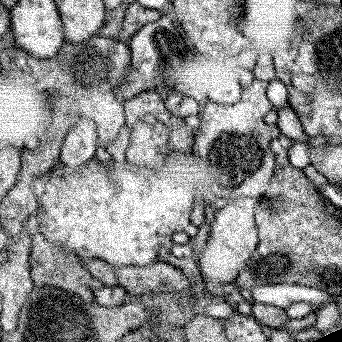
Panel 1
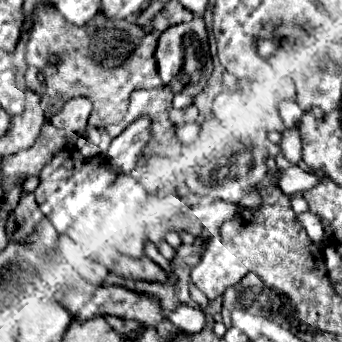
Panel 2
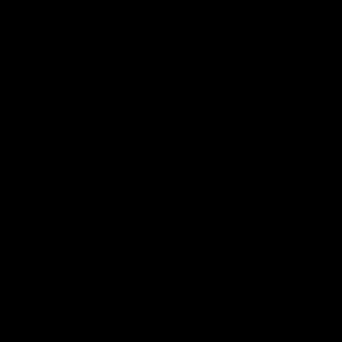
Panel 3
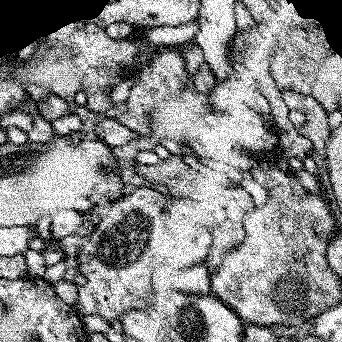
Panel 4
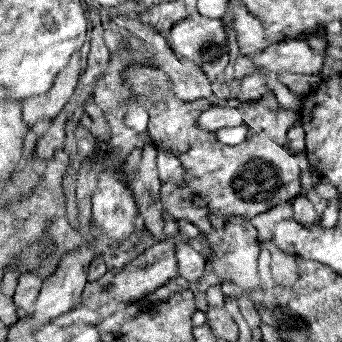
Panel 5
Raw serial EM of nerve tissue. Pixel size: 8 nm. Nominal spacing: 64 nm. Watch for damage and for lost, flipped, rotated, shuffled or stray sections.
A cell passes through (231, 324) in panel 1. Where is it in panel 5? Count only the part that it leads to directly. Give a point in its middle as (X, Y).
(166, 327)

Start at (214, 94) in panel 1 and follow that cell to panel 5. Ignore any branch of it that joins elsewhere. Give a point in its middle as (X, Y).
(254, 88)

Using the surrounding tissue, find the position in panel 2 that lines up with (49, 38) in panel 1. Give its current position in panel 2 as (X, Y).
(80, 6)

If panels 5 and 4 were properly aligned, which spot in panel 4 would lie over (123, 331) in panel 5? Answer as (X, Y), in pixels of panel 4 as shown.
(139, 38)

